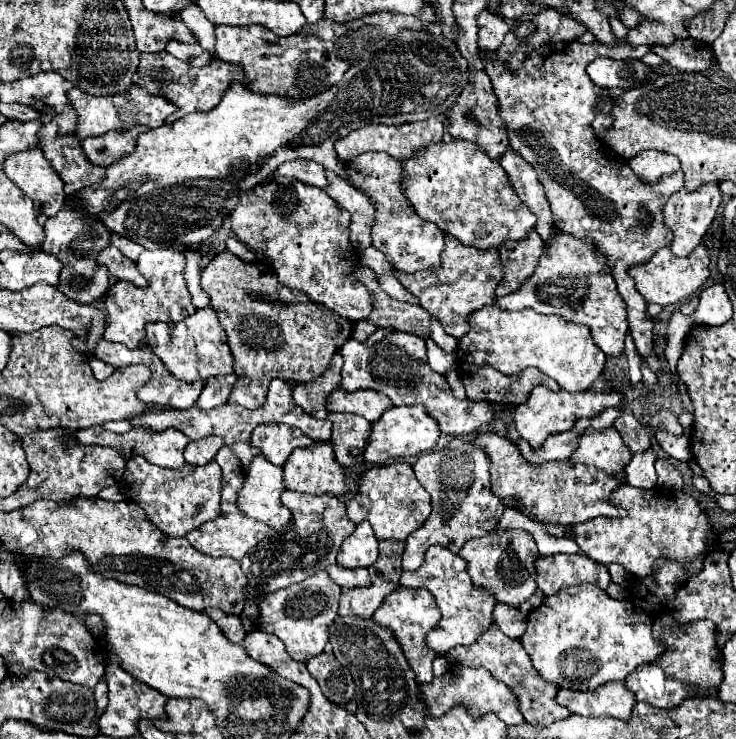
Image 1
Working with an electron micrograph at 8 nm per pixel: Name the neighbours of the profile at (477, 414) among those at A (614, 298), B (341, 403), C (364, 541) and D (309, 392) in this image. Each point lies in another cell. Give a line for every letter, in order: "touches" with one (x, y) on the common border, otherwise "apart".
A: apart
B: touches (369, 389)
C: apart
D: touches (342, 367)

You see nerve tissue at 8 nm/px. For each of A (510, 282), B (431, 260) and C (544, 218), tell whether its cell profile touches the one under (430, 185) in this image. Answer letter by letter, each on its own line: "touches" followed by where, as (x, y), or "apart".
A: touches (526, 237)
B: touches (413, 206)
C: touches (518, 195)

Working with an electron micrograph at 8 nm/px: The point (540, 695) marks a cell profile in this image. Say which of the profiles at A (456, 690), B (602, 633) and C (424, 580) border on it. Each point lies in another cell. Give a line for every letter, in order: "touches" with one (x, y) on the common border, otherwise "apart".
A: touches (499, 681)
B: touches (535, 667)
C: touches (470, 643)

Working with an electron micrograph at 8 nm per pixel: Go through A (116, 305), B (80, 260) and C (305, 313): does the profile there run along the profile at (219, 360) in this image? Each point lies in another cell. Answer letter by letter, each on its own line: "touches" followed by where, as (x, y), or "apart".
A: touches (163, 321)
B: apart
C: touches (226, 334)

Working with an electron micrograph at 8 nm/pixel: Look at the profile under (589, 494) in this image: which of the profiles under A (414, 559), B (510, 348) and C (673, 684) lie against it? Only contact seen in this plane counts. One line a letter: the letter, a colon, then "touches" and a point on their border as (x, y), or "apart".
A: touches (488, 470)
B: apart
C: apart

